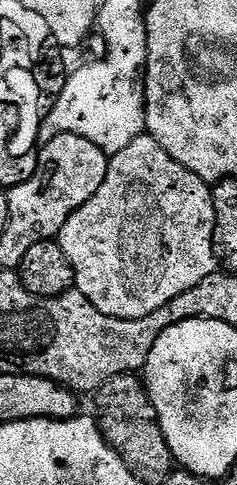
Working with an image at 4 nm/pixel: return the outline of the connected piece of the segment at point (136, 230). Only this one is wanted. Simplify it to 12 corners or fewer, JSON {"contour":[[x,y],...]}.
{"contour":[[146,132],[57,239],[105,316],[217,270],[212,187]]}

